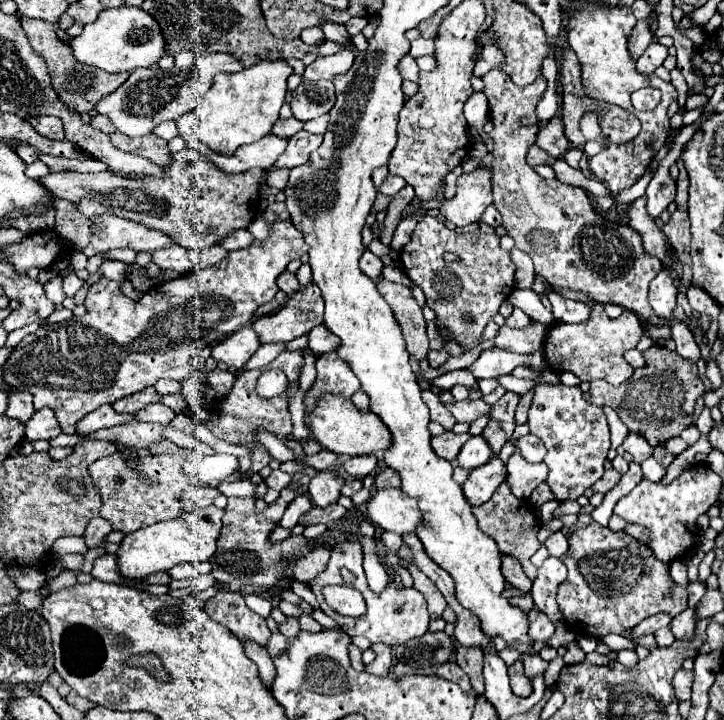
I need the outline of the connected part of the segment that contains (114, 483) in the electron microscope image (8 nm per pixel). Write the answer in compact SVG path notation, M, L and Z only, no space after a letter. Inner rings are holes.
M118 451L94 461L90 465L90 477L102 497L100 517L108 519L114 529L132 533L132 531L152 525L156 521L176 519L182 513L192 511L196 507L208 507L218 497L220 491L212 489L212 487L192 485L186 479L186 475L182 473L180 463L182 463L182 459L172 453L152 455L146 459L138 456L133 463L130 463ZM133 464L136 464L134 469Z

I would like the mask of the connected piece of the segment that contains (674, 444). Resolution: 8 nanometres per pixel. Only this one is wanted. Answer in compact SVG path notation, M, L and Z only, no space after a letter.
M674 437L663 443L663 449L675 455L679 455L688 447L689 445L681 437Z

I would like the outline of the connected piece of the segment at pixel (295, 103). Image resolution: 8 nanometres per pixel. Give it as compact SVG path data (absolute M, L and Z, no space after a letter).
M302 81L292 93L290 107L296 119L310 121L332 109L336 101L336 91L332 81Z

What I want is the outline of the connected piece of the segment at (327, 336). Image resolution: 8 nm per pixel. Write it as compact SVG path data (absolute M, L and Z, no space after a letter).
M318 325L314 327L310 333L308 333L308 347L316 353L316 355L322 355L322 353L330 353L336 349L336 345L340 345L340 339L326 327L326 325Z

